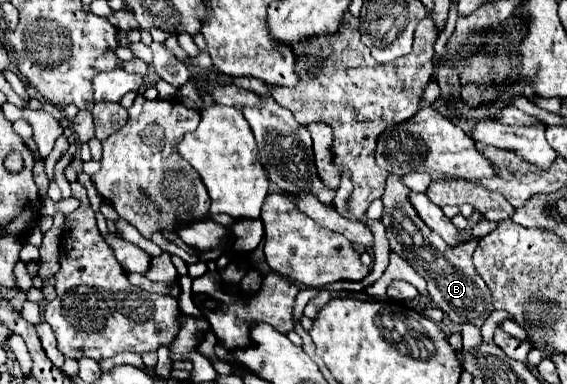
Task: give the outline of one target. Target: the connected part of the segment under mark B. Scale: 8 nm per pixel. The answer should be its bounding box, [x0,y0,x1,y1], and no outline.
[381,176,493,326]

